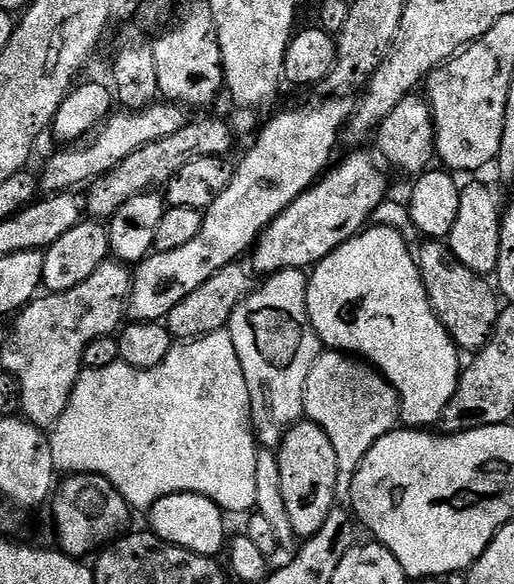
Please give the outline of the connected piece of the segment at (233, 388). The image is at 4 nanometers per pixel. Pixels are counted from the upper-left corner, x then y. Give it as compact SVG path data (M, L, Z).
M229 329L217 330L203 338L182 340L175 344L168 356L156 368L137 370L128 364L116 361L108 364L108 368L95 370L83 369L76 380L76 388L68 400L68 408L64 408L64 416L49 431L50 447L55 471L63 475L99 474L104 476L124 496L124 500L132 508L149 508L156 504L158 498L169 494L199 494L205 498L223 500L222 498L246 498L252 500L256 496L256 458L260 449L250 421L250 397L248 384L244 380L244 368L240 368L240 356L236 356L236 344L232 344Z

